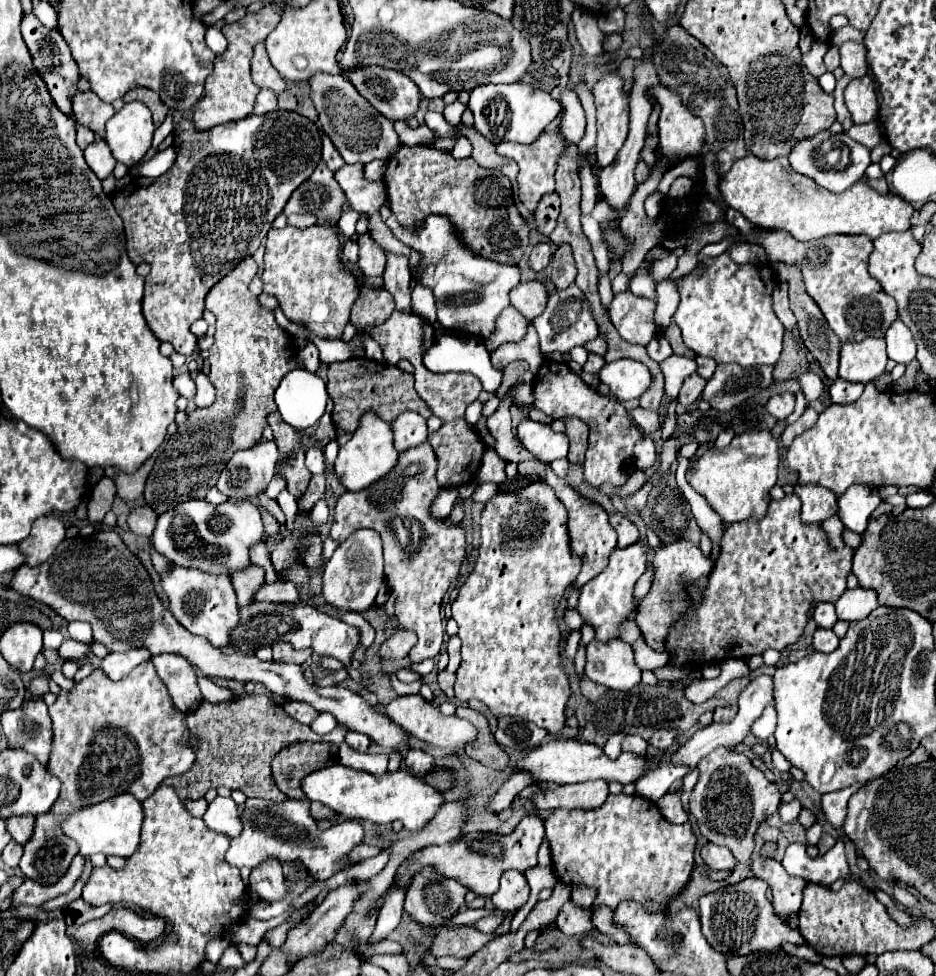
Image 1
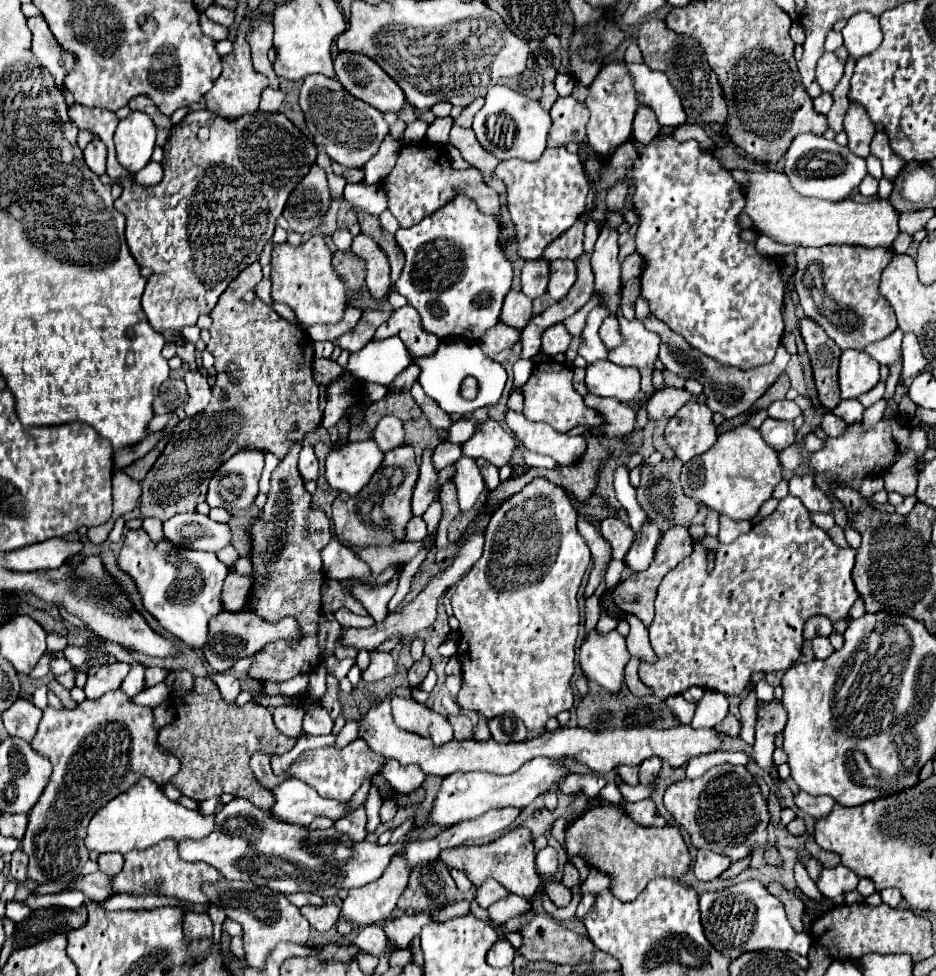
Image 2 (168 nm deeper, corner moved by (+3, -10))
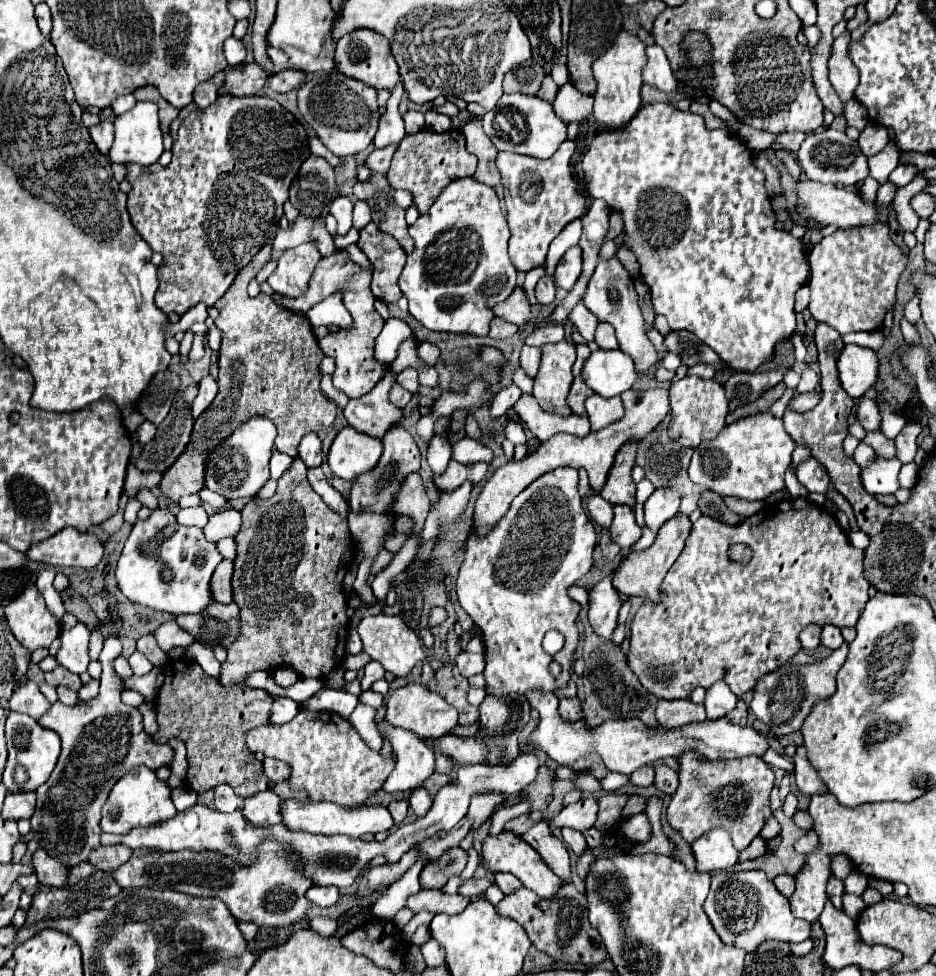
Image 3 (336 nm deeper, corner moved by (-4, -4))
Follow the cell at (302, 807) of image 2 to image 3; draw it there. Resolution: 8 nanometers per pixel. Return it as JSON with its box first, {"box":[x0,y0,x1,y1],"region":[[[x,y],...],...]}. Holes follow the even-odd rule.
{"box":[242,788,282,828],"region":[[[270,788],[258,794],[252,794],[244,798],[242,802],[242,816],[248,824],[256,828],[268,828],[274,824],[280,824],[280,810],[276,806],[282,802],[280,796],[276,796]]]}

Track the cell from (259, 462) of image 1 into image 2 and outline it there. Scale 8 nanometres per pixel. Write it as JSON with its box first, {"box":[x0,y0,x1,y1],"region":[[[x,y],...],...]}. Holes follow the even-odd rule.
{"box":[207,450,263,510],"region":[[[241,450],[233,454],[221,468],[215,472],[207,502],[213,508],[225,510],[245,510],[257,498],[257,482],[263,474],[263,452],[261,450]]]}

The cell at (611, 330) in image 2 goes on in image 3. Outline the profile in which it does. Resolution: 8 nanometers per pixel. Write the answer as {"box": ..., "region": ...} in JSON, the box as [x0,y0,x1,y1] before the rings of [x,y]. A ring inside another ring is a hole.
{"box":[594,322,618,350],"region":[[[600,322],[598,328],[596,328],[594,342],[596,342],[600,348],[604,348],[604,350],[616,350],[616,348],[618,348],[618,340],[616,340],[616,336],[614,336],[612,326],[602,324],[602,322]]]}

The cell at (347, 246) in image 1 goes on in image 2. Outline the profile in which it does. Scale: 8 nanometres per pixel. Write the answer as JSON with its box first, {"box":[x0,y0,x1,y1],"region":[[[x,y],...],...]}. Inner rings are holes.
{"box":[333,228,353,252],"region":[[[345,228],[345,230],[335,230],[335,232],[333,232],[333,242],[335,242],[337,250],[341,250],[341,252],[347,252],[347,250],[351,248],[353,236],[351,236],[351,232],[349,232],[347,228]]]}

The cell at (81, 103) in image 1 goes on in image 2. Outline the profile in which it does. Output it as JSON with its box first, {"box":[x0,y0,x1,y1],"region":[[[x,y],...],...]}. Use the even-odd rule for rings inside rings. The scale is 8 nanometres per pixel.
{"box":[69,104,319,334],"region":[[[73,104],[69,106],[69,120],[75,122],[79,130],[95,134],[107,146],[107,174],[111,178],[123,178],[123,194],[115,200],[115,210],[127,218],[125,236],[131,256],[141,268],[153,270],[141,304],[151,328],[159,334],[169,330],[181,332],[185,326],[195,326],[201,314],[213,310],[229,282],[259,258],[263,246],[273,236],[275,220],[281,216],[289,194],[307,176],[319,154],[317,146],[279,112],[255,112],[229,122],[219,116],[207,116],[205,110],[197,110],[189,112],[177,126],[171,128],[169,140],[163,146],[163,180],[157,186],[141,188],[133,184],[129,180],[129,172],[117,164],[113,132],[119,120],[113,112]],[[201,128],[207,128],[207,140],[199,140]]]}

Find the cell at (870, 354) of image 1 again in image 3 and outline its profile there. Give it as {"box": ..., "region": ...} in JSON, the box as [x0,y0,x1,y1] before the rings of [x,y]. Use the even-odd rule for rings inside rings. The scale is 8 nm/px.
{"box":[836,344,878,400],"region":[[[846,344],[836,360],[842,388],[856,400],[878,380],[878,358],[874,350]]]}

